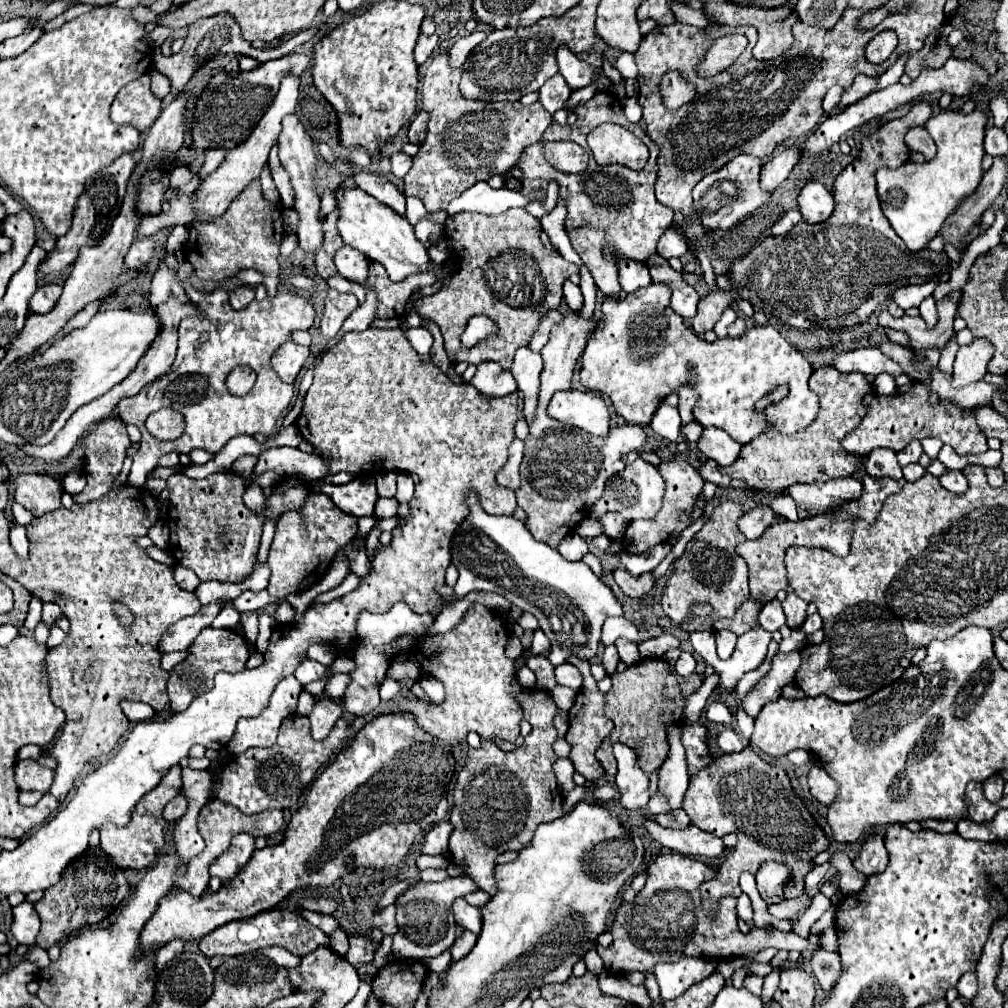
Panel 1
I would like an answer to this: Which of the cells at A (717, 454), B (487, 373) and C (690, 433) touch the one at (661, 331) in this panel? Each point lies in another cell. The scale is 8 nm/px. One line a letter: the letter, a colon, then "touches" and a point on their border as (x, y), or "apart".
A: touches (725, 431)
B: apart
C: touches (698, 422)

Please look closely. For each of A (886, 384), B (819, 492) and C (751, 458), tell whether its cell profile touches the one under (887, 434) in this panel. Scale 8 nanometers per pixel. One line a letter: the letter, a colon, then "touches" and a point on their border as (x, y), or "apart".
A: touches (886, 394)
B: apart
C: touches (853, 430)

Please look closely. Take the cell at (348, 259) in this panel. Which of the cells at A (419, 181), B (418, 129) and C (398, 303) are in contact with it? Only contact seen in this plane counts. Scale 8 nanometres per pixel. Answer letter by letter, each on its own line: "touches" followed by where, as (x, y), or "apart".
A: apart
B: apart
C: touches (367, 273)

